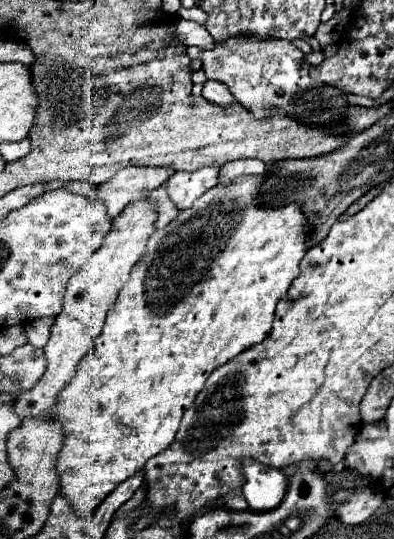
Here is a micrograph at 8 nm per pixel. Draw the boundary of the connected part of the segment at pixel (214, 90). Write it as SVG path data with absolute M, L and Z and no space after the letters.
M207 81L203 85L203 97L217 105L233 105L235 103L235 97L231 95L231 91L219 81Z

